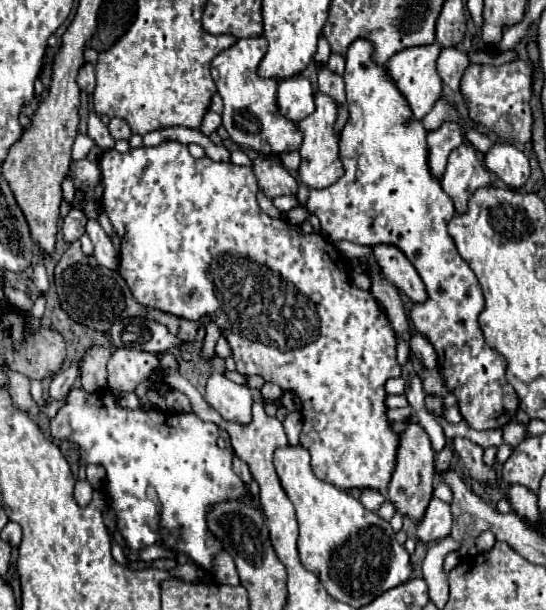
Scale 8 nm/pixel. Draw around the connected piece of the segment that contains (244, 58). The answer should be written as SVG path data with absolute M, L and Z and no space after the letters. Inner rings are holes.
M264 35L238 39L230 49L214 57L210 65L210 73L224 101L222 125L228 131L230 139L242 149L266 157L278 157L288 151L298 151L302 143L302 133L298 123L284 117L278 109L278 101L276 101L278 79L274 77L266 79L258 75L258 65L264 59L266 51L268 51L268 41Z

